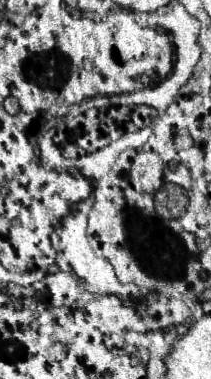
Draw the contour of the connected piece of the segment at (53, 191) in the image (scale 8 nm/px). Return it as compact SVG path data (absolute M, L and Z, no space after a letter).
M48 171L44 173L44 189L40 189L40 201L44 205L56 205L60 221L72 211L72 205L84 201L92 193L92 181L82 175L72 175L68 171Z

